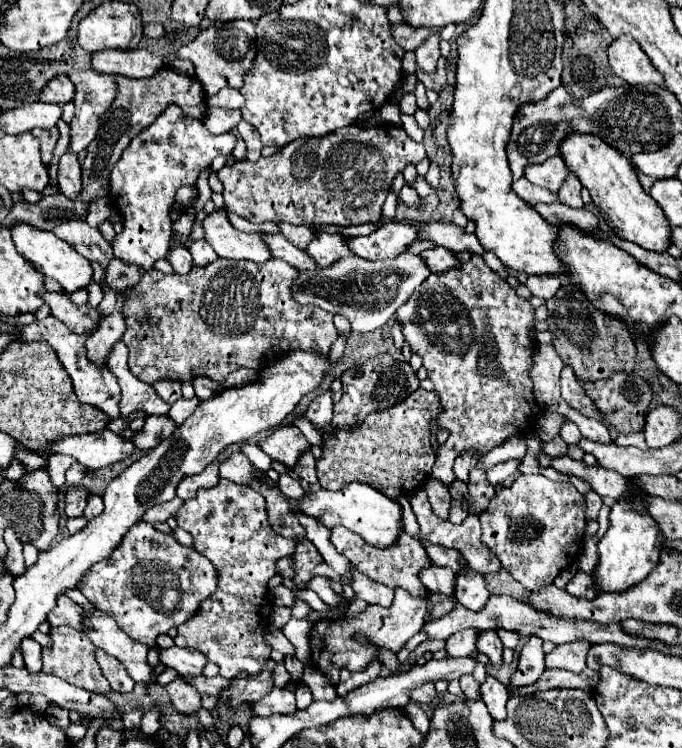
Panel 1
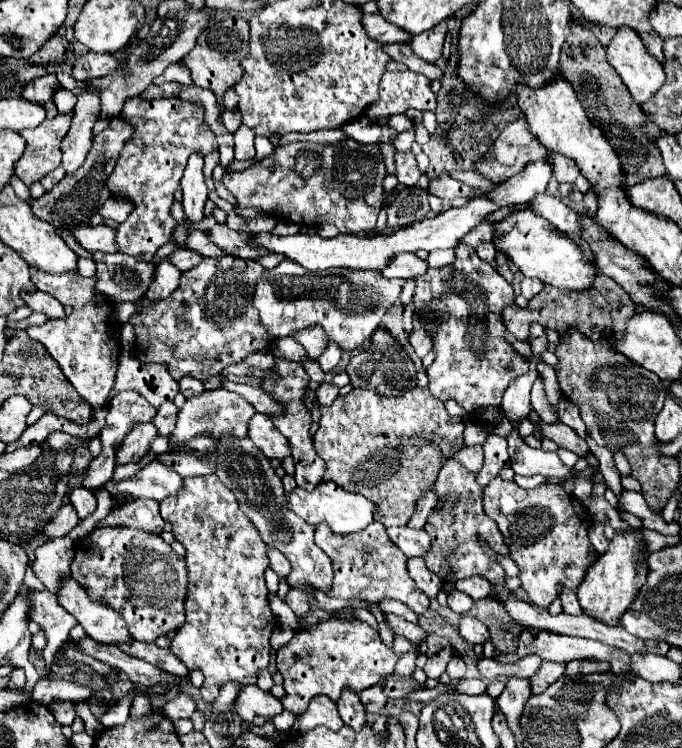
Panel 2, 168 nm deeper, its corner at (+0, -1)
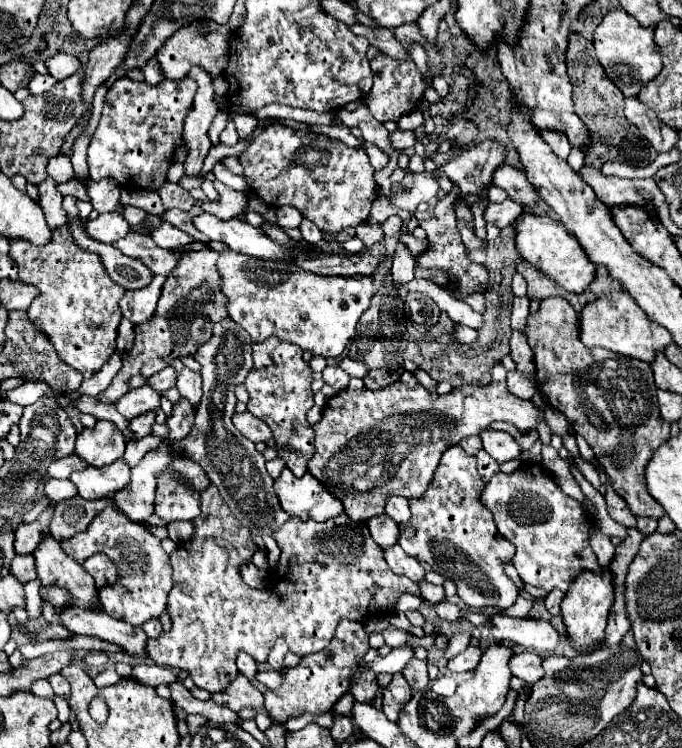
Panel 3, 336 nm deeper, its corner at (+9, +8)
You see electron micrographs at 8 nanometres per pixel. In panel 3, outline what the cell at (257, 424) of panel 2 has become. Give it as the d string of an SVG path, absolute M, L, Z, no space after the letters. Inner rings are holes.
M250 411L236 413L234 419L232 419L232 423L234 423L234 427L236 427L244 437L248 437L248 439L254 441L254 443L272 439L272 431L270 431L270 427L268 427L262 419L256 419Z

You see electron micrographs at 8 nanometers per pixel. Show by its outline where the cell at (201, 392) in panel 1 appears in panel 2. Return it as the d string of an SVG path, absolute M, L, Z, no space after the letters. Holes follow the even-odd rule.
M181 378L179 380L179 392L189 398L189 396L195 396L197 392L203 392L203 384L195 378Z

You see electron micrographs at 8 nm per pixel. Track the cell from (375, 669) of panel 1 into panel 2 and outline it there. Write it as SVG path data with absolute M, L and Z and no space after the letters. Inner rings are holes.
M343 692L341 700L337 702L337 708L339 708L339 714L343 718L343 722L347 726L351 726L355 732L359 732L365 724L365 708L359 700L357 694L353 692Z

